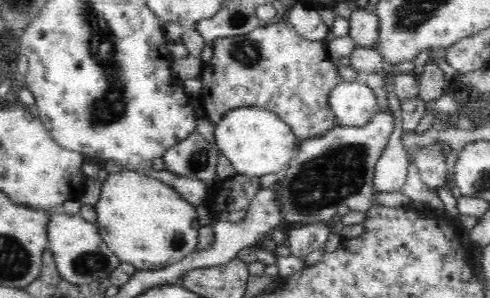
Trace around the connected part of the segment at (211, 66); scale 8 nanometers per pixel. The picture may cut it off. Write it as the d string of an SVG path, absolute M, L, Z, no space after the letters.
M283 19L258 27L244 36L230 36L214 40L213 57L205 63L203 81L203 105L214 124L220 123L227 111L237 107L260 107L275 113L299 141L315 138L339 126L335 114L330 110L329 95L334 87L342 82L338 67L331 61L328 48L323 42L313 42L299 35L295 28Z

